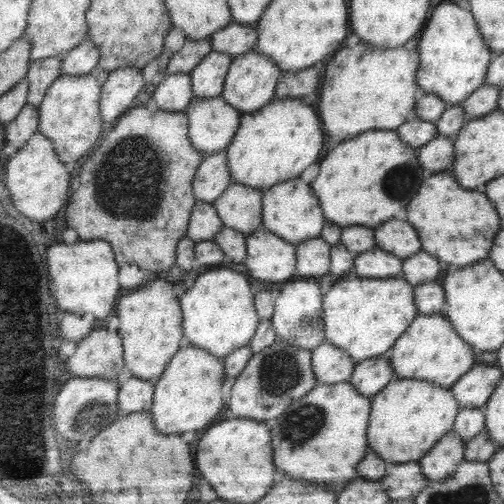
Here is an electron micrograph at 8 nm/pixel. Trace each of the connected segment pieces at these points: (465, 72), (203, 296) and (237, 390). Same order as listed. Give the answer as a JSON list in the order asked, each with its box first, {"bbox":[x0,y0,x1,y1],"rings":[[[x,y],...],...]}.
[{"bbox":[415,4,495,107],"rings":[[[440,4],[431,12],[418,41],[416,49],[420,56],[415,81],[424,94],[438,95],[451,107],[460,105],[485,83],[490,61],[495,54],[484,42],[470,10],[456,4]]]},{"bbox":[179,268,261,359],"rings":[[[220,268],[199,275],[194,285],[179,299],[185,345],[206,350],[221,359],[238,348],[246,347],[261,319],[254,306],[254,297],[250,280],[240,272]]]},{"bbox":[226,339,318,422],"rings":[[[276,339],[264,350],[253,354],[246,367],[240,371],[232,386],[226,410],[232,418],[244,418],[258,422],[276,419],[297,398],[306,396],[318,385],[312,371],[312,352]]]}]

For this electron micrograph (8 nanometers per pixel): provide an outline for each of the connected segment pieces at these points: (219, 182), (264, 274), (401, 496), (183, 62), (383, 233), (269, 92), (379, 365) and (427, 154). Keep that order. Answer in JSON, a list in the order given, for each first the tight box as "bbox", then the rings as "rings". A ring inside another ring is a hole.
[{"bbox":[191,152,232,203],"rings":[[[224,152],[205,155],[191,182],[192,192],[198,201],[213,203],[232,183],[226,160]]]},{"bbox":[243,226,295,285],"rings":[[[262,226],[247,235],[246,248],[243,264],[254,280],[283,285],[295,279],[295,244],[286,242]]]},{"bbox":[380,461,428,501],"rings":[[[417,461],[387,463],[385,475],[380,479],[390,501],[412,499],[428,484]]]},{"bbox":[167,37,212,75],"rings":[[[209,37],[202,40],[186,39],[182,49],[170,58],[167,65],[167,75],[189,74],[200,61],[212,51]]]},{"bbox":[374,219,422,259],"rings":[[[390,219],[374,228],[375,246],[405,259],[422,248],[417,230],[408,221]]]},{"bbox":[220,50,283,114],"rings":[[[252,50],[233,59],[227,70],[223,91],[220,96],[230,106],[239,110],[241,114],[256,112],[275,99],[278,79],[283,73],[270,58]]]},{"bbox":[348,357,396,397],"rings":[[[375,357],[356,363],[348,384],[354,386],[360,394],[373,397],[396,379],[394,373],[388,359]]]},{"bbox":[418,136,454,175],"rings":[[[436,136],[418,148],[418,162],[428,175],[449,171],[454,159],[453,141],[446,137]]]}]

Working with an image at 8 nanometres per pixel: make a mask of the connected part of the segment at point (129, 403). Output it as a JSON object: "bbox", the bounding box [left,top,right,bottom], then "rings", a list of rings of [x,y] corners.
{"bbox":[118,376,155,414],"rings":[[[132,376],[128,382],[119,387],[118,410],[119,414],[149,411],[153,402],[155,384]]]}

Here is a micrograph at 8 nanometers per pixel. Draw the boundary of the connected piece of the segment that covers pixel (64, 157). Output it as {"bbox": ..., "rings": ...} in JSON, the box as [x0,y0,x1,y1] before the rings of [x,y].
{"bbox":[38,73,107,165],"rings":[[[88,73],[82,76],[60,75],[48,88],[39,110],[38,133],[47,136],[54,145],[55,153],[65,165],[80,160],[92,150],[107,131],[100,114],[102,87],[96,76]]]}

